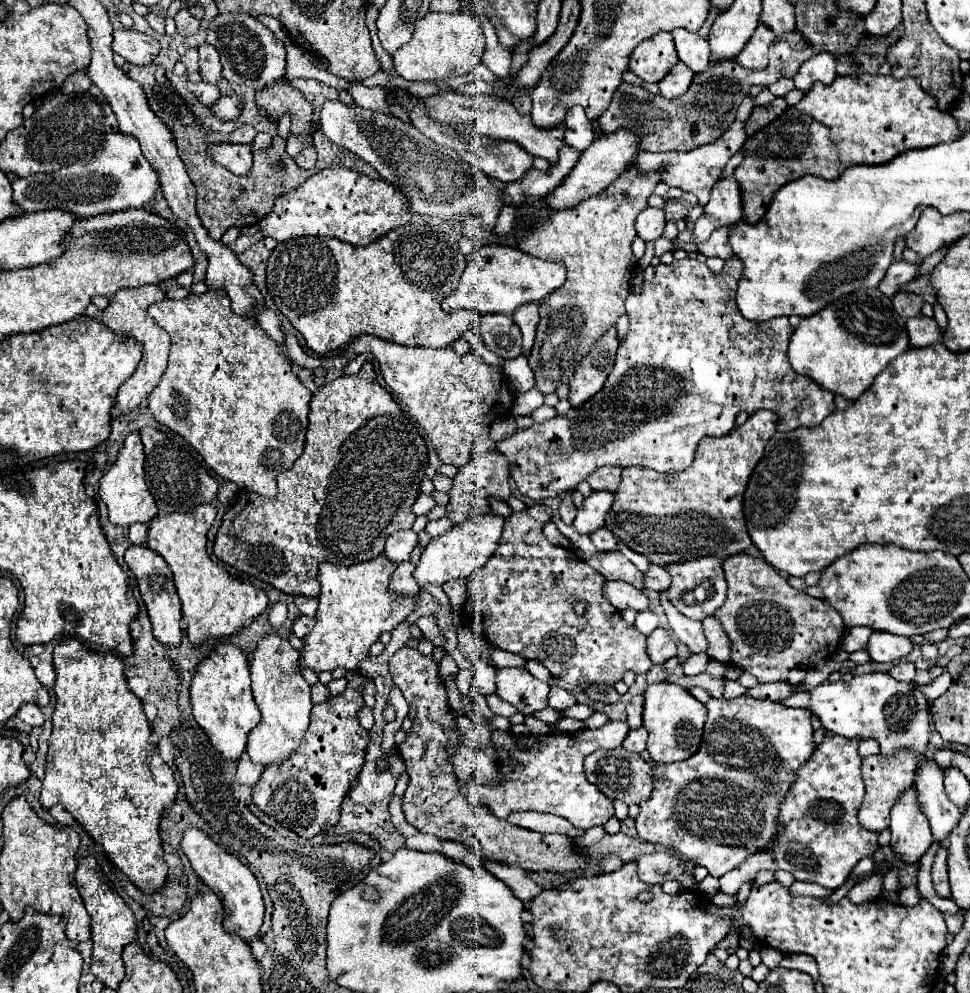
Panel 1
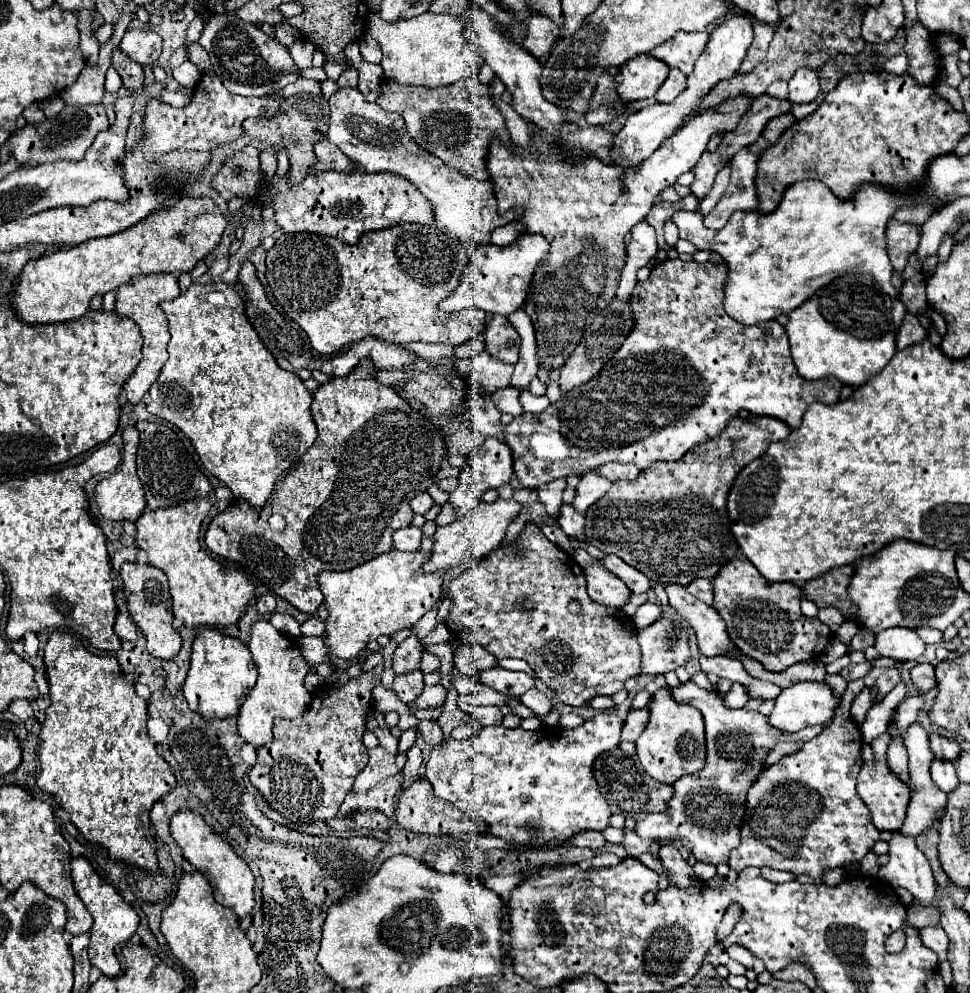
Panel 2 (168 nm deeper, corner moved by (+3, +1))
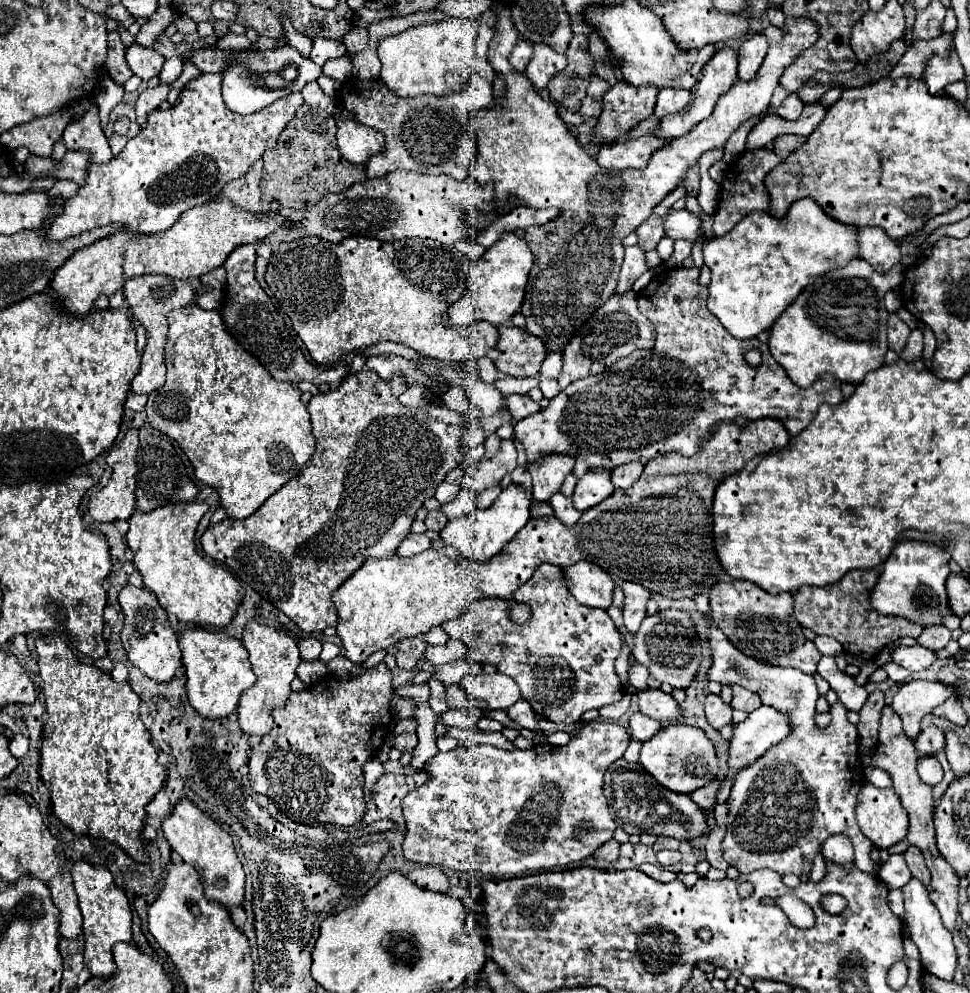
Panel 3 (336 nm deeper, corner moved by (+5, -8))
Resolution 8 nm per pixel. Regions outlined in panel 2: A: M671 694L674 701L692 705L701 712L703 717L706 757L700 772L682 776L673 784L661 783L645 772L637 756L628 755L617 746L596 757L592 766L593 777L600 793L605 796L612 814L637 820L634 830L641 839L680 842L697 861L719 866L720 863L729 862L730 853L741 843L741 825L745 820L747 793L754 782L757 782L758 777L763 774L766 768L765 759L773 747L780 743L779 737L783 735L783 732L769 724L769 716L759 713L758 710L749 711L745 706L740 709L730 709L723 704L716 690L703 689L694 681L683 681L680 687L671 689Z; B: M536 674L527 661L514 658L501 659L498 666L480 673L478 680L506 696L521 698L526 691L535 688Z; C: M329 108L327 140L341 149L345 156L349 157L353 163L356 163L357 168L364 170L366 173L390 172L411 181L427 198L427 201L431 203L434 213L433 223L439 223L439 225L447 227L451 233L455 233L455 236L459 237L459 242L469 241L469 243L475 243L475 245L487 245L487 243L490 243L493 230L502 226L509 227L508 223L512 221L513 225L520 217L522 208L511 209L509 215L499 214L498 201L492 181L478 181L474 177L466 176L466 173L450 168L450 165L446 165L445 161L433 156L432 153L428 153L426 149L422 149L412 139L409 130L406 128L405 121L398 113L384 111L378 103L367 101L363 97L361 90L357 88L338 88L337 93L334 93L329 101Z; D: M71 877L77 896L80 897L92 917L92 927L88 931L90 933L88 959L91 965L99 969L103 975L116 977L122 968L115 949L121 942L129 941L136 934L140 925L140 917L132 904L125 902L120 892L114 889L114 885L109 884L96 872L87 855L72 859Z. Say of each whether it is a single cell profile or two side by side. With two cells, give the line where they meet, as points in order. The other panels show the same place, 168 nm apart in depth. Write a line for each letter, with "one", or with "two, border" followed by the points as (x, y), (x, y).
A: two, border (672, 784), (673, 792), (664, 810), (649, 812), (637, 820)
B: two, border (498, 666), (523, 671), (534, 678)
C: one
D: one

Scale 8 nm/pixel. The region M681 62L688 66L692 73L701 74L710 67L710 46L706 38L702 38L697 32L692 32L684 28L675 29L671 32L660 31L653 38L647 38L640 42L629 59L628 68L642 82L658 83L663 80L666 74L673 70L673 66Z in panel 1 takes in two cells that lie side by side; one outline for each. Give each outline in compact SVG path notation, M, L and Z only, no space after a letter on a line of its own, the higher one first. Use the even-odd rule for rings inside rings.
M684 28L675 29L671 31L674 42L674 47L677 52L679 62L688 66L692 73L701 74L710 67L710 46L706 38L702 38L697 32L692 32Z
M660 31L634 47L628 68L642 82L658 83L678 62L671 32Z

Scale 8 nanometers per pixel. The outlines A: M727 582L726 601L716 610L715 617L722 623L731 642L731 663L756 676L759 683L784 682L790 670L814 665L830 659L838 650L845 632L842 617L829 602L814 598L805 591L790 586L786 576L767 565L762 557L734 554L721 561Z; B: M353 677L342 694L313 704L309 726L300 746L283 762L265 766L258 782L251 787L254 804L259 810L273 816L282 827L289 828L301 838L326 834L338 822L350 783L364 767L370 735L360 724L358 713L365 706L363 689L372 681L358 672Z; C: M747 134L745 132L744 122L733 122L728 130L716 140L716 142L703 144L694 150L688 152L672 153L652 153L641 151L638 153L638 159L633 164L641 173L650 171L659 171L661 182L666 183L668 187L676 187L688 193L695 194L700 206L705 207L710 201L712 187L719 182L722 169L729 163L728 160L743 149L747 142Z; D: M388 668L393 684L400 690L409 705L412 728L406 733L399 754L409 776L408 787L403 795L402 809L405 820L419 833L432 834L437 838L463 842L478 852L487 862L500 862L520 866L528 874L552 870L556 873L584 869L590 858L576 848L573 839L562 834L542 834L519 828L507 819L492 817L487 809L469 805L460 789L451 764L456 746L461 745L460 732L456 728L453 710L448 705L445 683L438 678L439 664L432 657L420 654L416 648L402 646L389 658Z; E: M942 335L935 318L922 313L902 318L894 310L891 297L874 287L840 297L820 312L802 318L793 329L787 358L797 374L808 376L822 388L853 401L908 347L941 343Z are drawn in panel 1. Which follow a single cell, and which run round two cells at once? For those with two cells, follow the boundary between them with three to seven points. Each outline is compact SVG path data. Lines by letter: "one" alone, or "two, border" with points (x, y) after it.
A: one
B: one
C: one
D: one
E: two, border (905, 319), (905, 330), (909, 346)

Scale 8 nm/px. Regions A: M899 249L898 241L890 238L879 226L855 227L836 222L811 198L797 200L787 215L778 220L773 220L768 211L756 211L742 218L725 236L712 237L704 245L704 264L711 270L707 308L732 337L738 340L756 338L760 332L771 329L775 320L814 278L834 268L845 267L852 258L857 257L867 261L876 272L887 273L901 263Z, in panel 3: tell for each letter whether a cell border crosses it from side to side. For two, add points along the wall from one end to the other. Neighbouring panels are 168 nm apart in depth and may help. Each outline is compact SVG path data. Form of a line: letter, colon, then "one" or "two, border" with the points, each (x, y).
A: two, border (858, 227), (857, 242), (857, 256)

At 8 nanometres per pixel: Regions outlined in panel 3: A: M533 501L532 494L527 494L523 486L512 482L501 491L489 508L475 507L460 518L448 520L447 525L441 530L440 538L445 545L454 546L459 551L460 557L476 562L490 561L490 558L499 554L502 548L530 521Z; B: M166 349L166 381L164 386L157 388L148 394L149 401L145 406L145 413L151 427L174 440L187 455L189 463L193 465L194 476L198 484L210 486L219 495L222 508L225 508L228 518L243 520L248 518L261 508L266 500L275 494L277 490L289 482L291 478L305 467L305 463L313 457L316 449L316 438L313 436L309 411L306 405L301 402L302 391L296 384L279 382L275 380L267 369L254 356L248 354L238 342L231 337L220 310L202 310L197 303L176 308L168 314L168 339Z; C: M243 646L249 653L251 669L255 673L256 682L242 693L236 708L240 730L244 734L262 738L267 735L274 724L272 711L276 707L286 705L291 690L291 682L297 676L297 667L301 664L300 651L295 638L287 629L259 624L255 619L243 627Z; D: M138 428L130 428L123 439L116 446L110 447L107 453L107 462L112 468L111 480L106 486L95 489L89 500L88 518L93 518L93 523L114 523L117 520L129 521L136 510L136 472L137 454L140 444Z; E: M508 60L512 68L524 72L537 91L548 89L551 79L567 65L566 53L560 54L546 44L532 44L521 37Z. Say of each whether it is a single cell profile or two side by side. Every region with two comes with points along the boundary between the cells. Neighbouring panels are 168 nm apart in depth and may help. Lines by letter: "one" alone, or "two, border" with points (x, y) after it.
A: one
B: one
C: one
D: one
E: two, border (533, 44), (533, 52), (524, 71)

